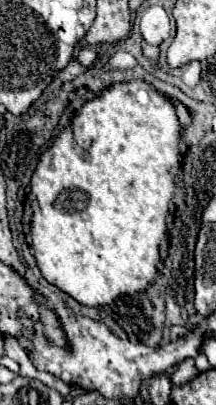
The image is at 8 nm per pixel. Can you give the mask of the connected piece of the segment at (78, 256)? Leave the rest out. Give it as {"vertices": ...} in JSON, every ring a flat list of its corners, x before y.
{"vertices":[[128,81,128,83,114,83,108,89,102,91,102,95,94,97,92,101,86,101,80,111,76,113,76,117,72,119,72,137,70,139,56,139,52,147,48,147,36,169,34,175,30,179,30,189,38,199,38,205,32,211,32,253,34,259,44,275,44,279,52,285,56,285,60,291,68,293,70,297,74,297,78,303,88,305,88,307,98,307,98,305,108,305,112,303,118,295,130,295,136,291,144,291,148,287,148,283,154,281,157,276,158,261,161,261,158,255,158,245,166,235,166,218,169,214,169,203,172,195,176,193,176,177,180,173,180,123,174,111,174,105,168,103,168,99,158,93,152,85,144,83,144,81]]}

